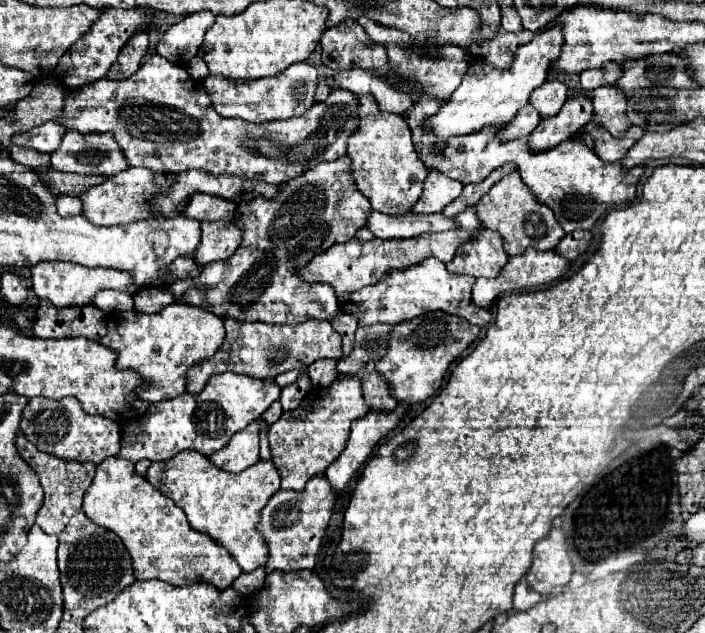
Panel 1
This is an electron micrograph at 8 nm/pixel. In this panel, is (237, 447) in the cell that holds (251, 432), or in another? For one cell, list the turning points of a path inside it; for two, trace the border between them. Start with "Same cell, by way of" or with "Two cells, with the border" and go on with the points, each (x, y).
Same cell, by way of (246, 441)

